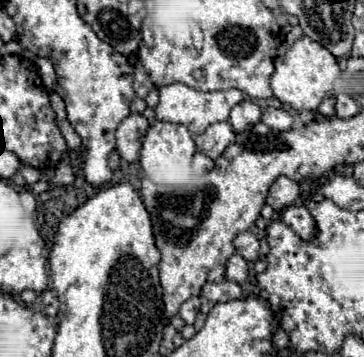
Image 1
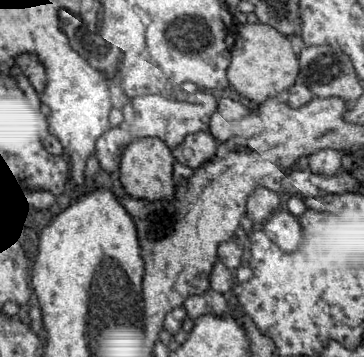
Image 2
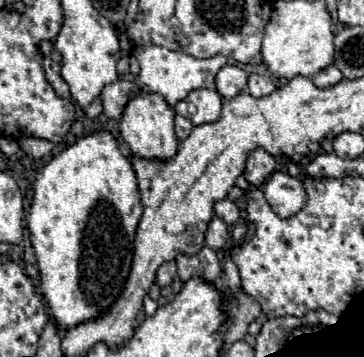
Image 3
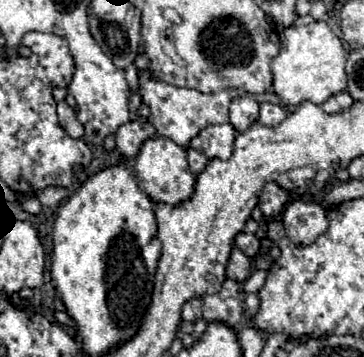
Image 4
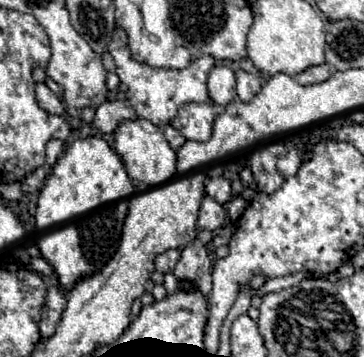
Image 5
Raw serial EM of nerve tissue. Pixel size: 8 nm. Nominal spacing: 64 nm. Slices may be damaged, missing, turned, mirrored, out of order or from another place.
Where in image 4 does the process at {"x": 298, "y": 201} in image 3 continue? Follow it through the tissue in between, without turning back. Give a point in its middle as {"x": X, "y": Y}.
{"x": 305, "y": 221}

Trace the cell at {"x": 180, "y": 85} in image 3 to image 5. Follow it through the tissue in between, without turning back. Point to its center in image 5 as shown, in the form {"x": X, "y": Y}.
{"x": 156, "y": 96}

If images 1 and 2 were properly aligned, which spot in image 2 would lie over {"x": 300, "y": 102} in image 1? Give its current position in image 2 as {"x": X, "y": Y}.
{"x": 253, "y": 92}

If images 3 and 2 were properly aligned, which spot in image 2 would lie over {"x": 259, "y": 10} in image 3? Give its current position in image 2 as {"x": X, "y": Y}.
{"x": 225, "y": 35}

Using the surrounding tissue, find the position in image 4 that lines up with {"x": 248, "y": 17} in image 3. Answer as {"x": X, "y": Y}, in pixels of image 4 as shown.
{"x": 253, "y": 47}

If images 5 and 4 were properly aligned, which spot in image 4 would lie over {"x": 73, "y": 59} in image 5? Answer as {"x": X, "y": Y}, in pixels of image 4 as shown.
{"x": 98, "y": 80}

